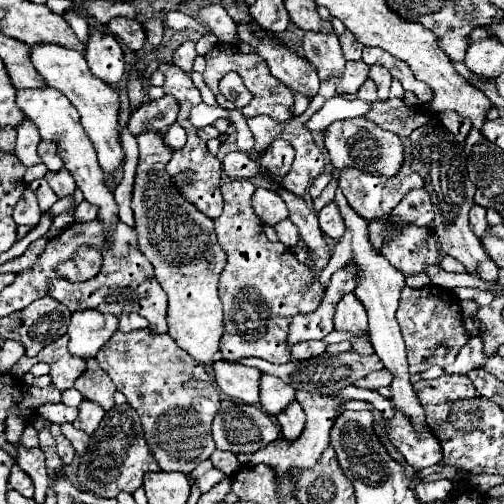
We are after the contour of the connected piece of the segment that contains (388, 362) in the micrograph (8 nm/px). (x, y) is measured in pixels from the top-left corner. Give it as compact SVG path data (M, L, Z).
M341 190L335 192L335 204L345 220L345 234L341 236L341 240L337 242L333 254L331 254L331 260L329 264L321 272L321 284L323 289L327 288L329 280L332 274L335 274L337 270L349 266L349 264L355 264L357 266L357 290L353 292L365 306L367 314L369 314L369 336L371 336L371 344L375 348L375 354L381 356L385 368L393 374L393 382L389 386L391 390L391 398L393 402L397 402L399 410L405 412L413 426L419 430L419 428L427 428L427 422L425 422L425 414L423 414L423 408L419 406L419 400L413 392L413 386L409 382L409 366L407 366L407 354L405 354L405 344L403 344L403 338L401 338L401 332L399 332L399 324L397 324L397 318L395 318L395 312L397 312L397 302L399 302L399 294L405 286L405 278L399 270L395 270L389 262L385 262L385 258L381 258L381 254L377 254L373 250L373 246L369 244L369 236L367 236L367 220L363 220L359 214L355 214L351 210L351 206L347 204L345 196Z

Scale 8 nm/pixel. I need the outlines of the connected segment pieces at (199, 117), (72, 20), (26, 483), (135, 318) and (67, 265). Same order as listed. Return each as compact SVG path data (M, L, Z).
M202 102L190 112L190 121L197 129L212 125L218 118L224 118L231 123L228 112L218 106L209 106Z
M67 10L63 14L63 18L67 20L67 24L73 28L73 32L79 36L81 42L87 42L87 34L89 34L89 28L87 28L87 18L75 10Z
M15 464L13 470L11 470L9 484L11 484L11 488L15 488L21 496L33 498L33 482L31 482L31 478L29 478L17 464Z
M121 314L121 316L117 316L117 320L119 320L117 330L121 330L121 332L133 332L133 330L147 328L147 320L141 318L139 314Z
M81 246L77 252L57 266L57 276L69 282L85 282L99 274L103 252L97 246Z

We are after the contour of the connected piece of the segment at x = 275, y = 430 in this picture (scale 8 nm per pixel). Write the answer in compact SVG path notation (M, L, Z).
M225 400L213 420L213 438L217 442L217 448L229 450L233 454L257 452L259 448L271 444L279 436L281 436L281 428L271 420L267 412L263 412L257 406L245 406L245 404L235 404L231 400Z

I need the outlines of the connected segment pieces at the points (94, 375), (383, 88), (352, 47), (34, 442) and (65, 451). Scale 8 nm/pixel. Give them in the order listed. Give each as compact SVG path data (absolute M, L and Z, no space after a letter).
M87 358L87 370L75 380L75 388L83 394L83 398L97 402L103 410L111 410L115 406L113 380L97 366L95 358Z
M373 66L371 72L369 72L369 78L377 84L377 90L379 90L381 96L389 92L389 86L391 86L393 78L391 78L391 74L389 74L387 68L383 68L383 66Z
M345 30L343 34L339 34L339 42L341 42L341 48L343 48L343 56L347 60L361 60L363 44L359 44L349 30Z
M27 424L25 432L21 434L21 444L23 444L23 446L27 446L27 448L35 448L35 446L39 446L37 430L35 430L31 424Z
M49 424L49 430L51 430L51 434L53 434L55 442L57 442L57 454L61 456L61 460L63 460L65 464L71 464L71 460L75 458L73 446L69 446L69 440L61 434L61 430L59 430L57 424Z

